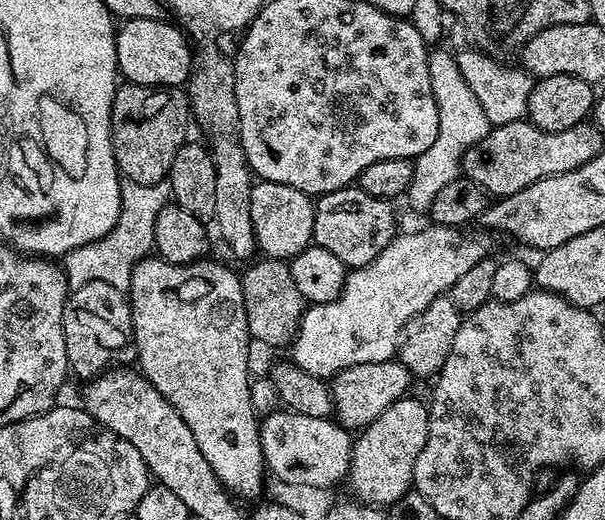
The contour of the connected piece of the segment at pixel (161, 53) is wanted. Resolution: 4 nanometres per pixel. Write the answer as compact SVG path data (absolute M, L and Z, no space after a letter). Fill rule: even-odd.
M129 19L118 27L115 35L117 64L120 75L133 86L179 88L191 74L192 43L174 21L159 19Z

